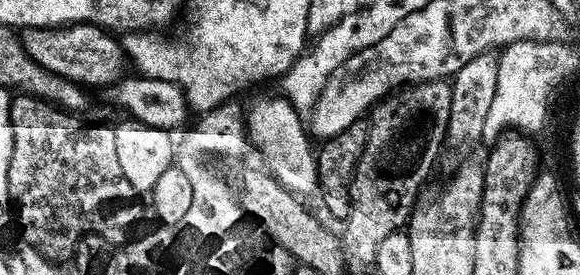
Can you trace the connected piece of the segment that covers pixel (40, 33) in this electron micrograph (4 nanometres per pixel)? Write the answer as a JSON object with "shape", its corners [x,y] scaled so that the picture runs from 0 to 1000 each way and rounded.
{"shape":[[[124,80],[121,95],[50,95],[38,113],[36,135],[43,189],[57,218],[64,218],[71,247],[98,276],[112,276],[112,291],[126,291],[145,320],[193,313],[197,298],[214,284],[222,255],[222,215],[212,182],[210,149],[193,113],[179,109],[176,95],[164,95],[157,80]]]}

